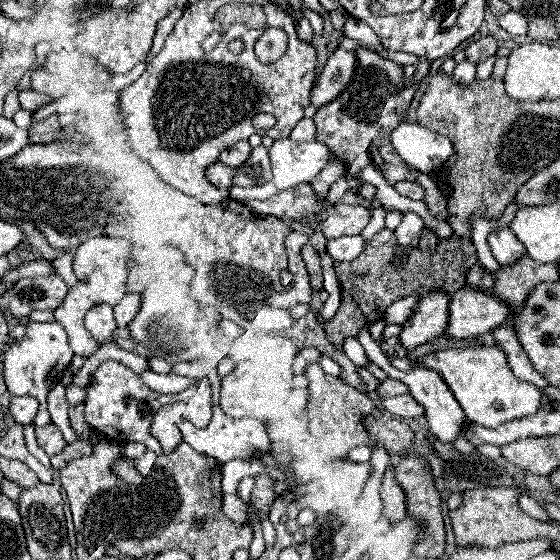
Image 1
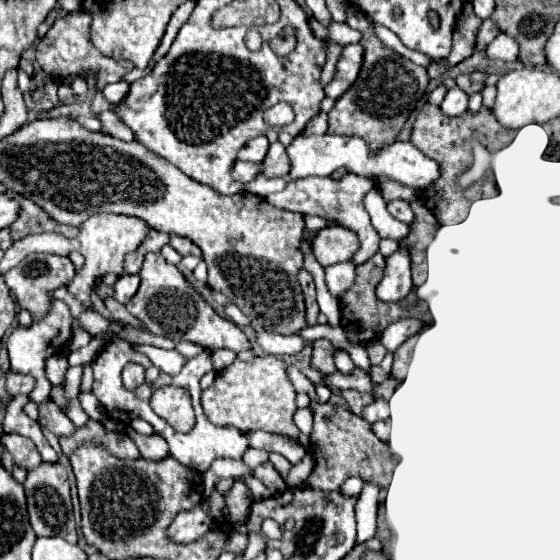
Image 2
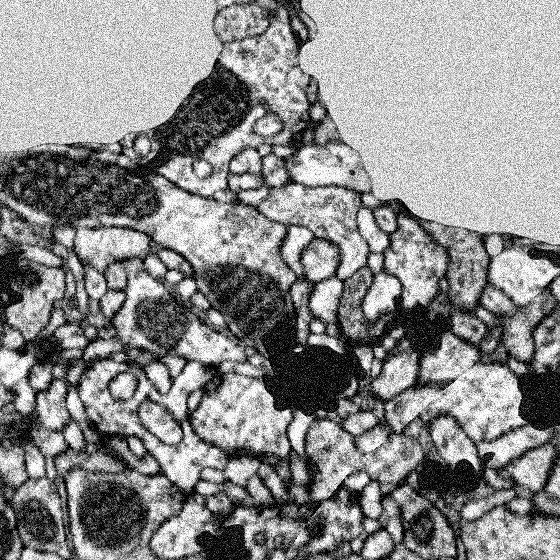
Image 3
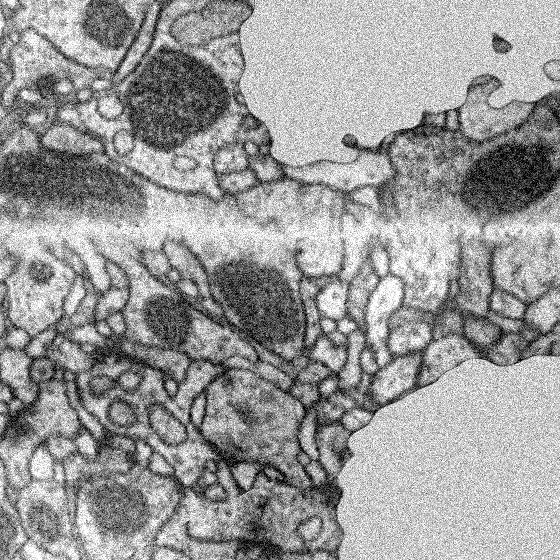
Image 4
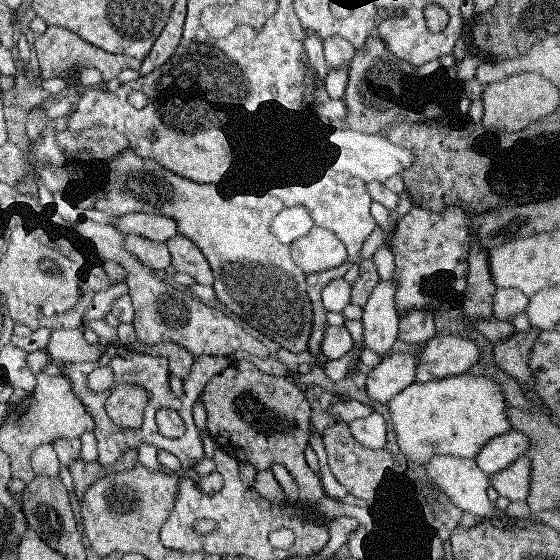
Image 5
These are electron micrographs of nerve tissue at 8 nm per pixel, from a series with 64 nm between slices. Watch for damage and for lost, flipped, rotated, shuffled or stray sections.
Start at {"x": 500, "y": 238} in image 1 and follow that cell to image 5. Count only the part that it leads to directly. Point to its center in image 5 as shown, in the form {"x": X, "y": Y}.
{"x": 508, "y": 304}

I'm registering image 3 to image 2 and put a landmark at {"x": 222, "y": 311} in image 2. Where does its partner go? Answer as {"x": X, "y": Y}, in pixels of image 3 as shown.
{"x": 211, "y": 323}

